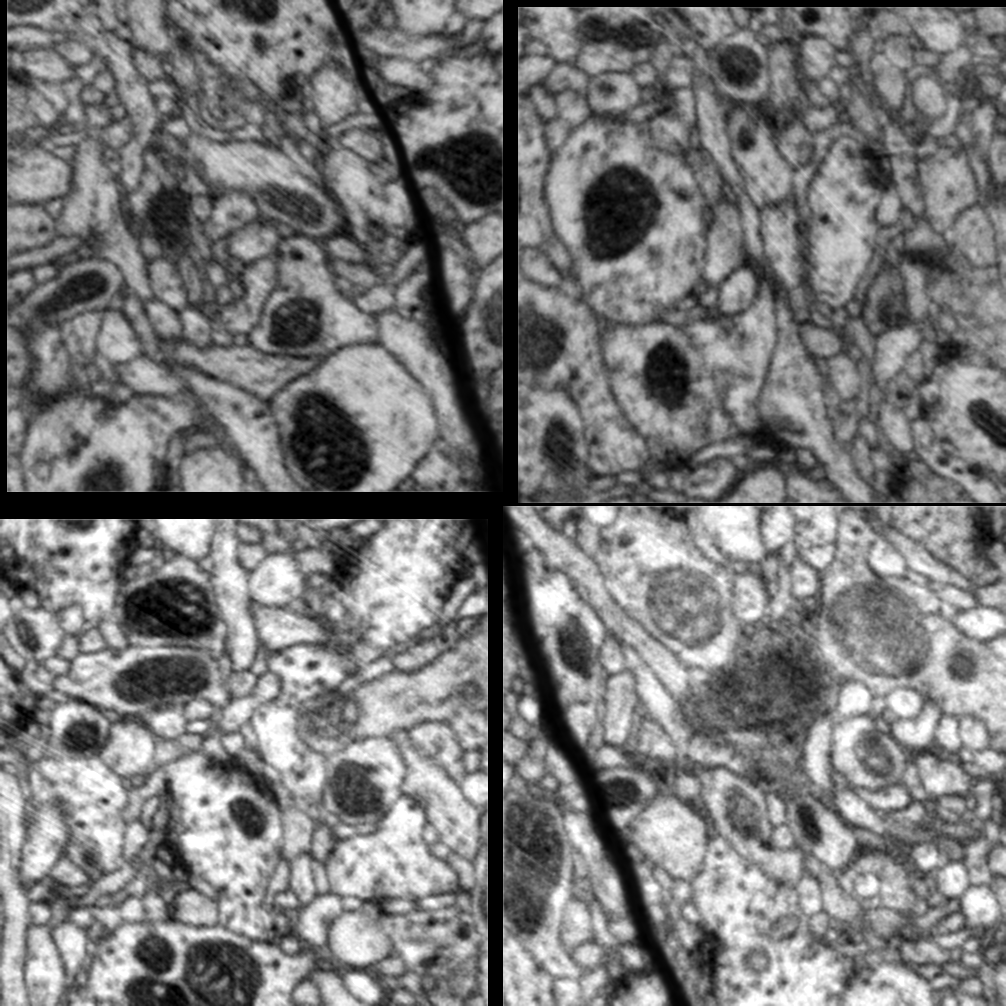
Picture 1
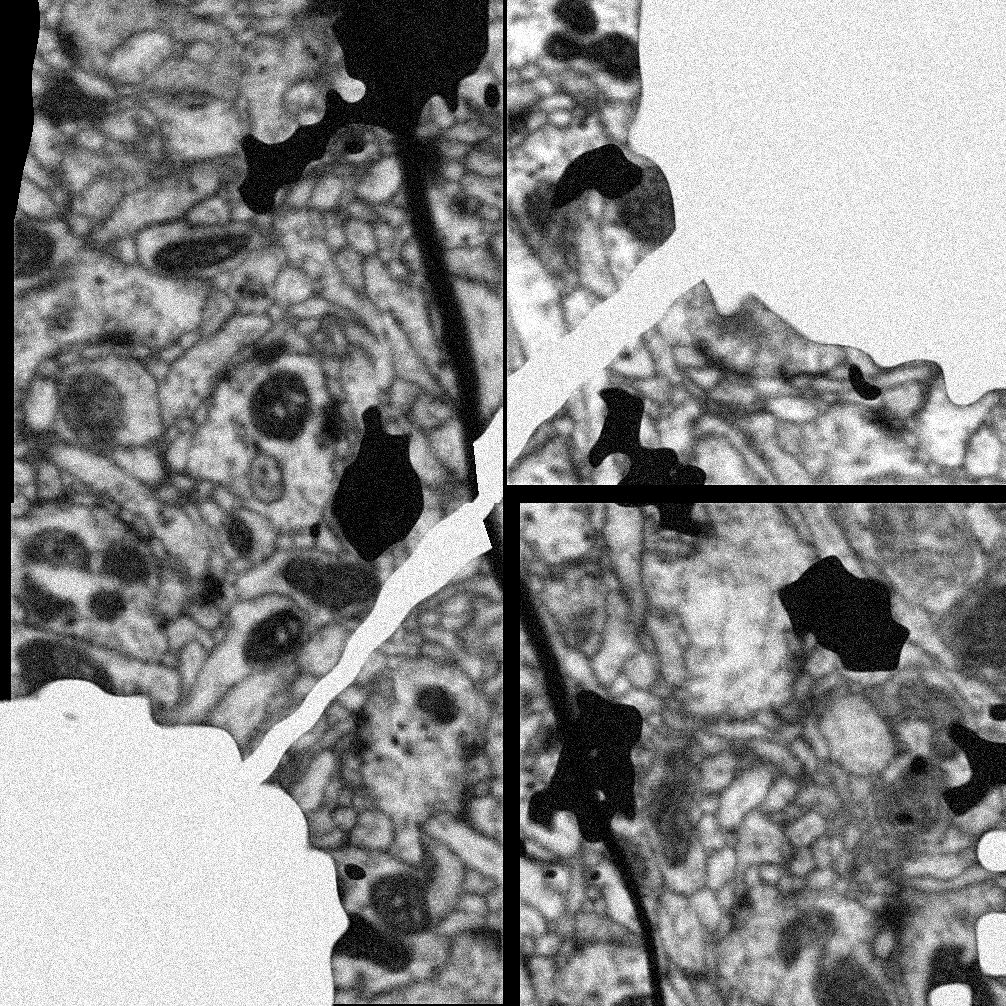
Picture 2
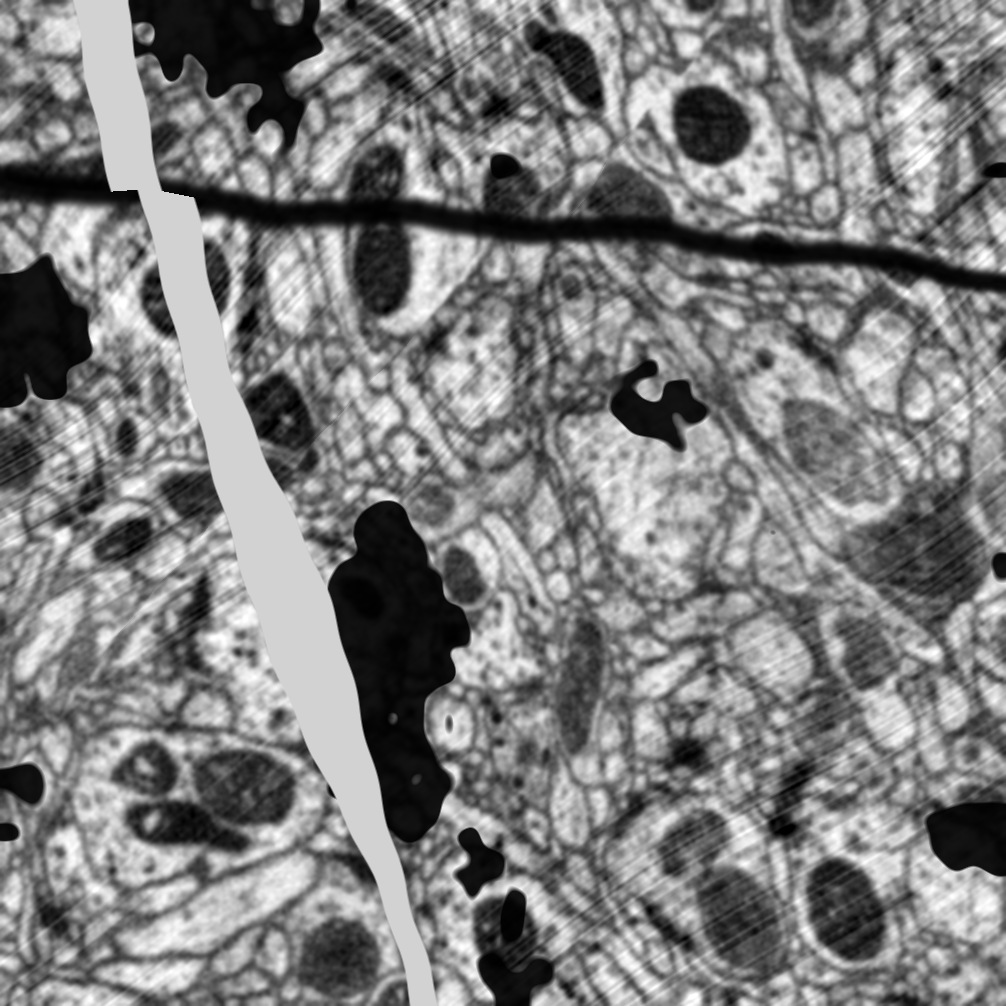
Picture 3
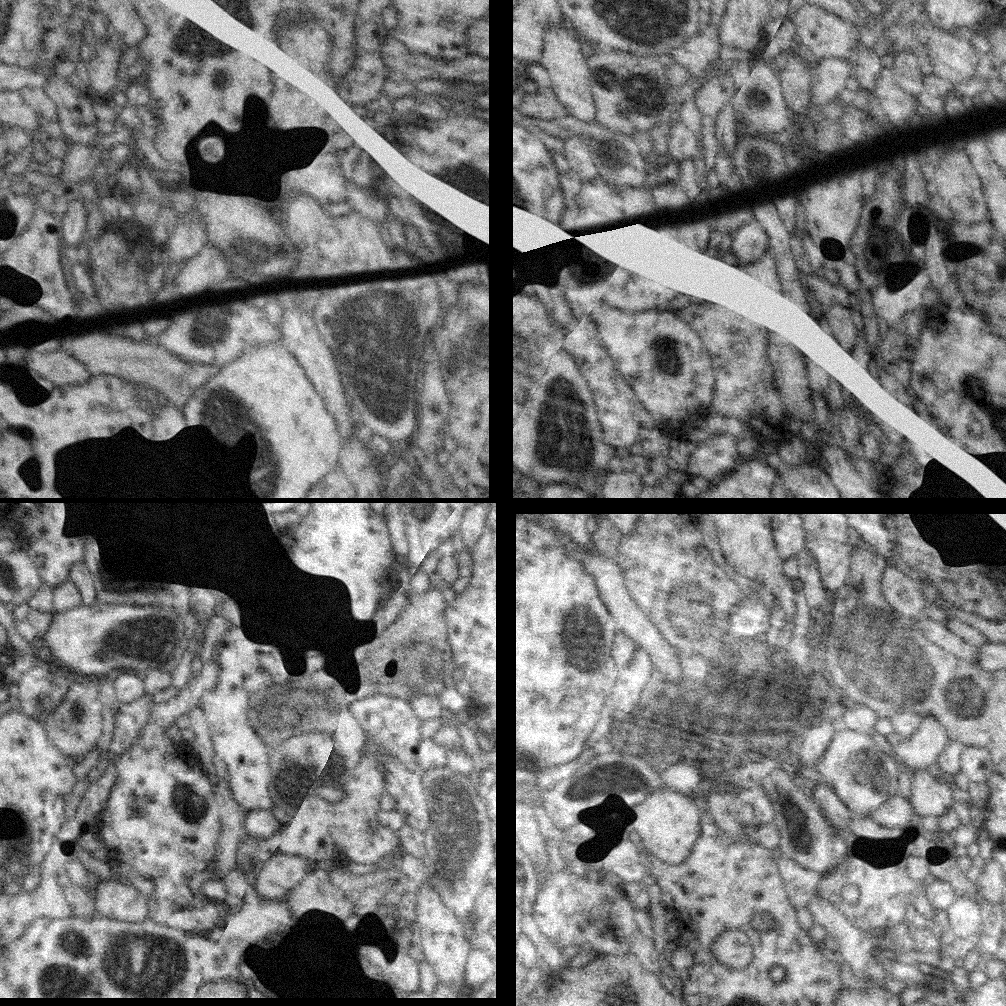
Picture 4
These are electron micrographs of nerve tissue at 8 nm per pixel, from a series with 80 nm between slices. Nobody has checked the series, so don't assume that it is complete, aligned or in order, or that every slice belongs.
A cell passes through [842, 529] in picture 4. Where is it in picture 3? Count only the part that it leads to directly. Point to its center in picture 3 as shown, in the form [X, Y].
[953, 421]

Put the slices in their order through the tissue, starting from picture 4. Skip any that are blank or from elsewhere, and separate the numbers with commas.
4, 1, 3, 2

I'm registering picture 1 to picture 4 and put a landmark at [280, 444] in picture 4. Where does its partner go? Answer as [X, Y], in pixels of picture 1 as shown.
[379, 426]

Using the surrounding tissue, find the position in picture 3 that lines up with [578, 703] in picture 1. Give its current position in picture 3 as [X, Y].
[702, 510]

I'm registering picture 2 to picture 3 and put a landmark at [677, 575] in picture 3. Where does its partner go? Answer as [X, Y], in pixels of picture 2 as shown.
[776, 679]

